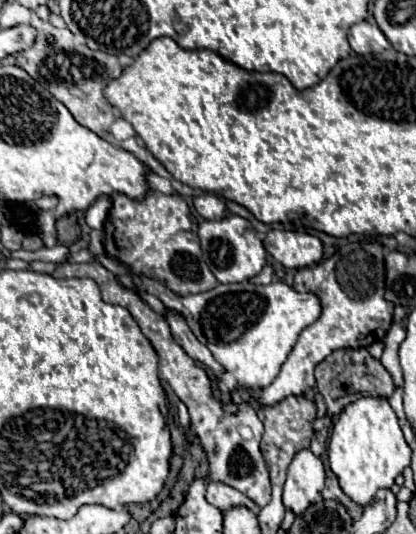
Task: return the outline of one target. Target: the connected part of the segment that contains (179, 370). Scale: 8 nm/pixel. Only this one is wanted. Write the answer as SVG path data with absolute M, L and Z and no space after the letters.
M96 260L88 262L88 264L64 262L62 266L56 266L52 276L54 278L74 278L74 276L76 278L92 278L100 286L104 302L124 306L134 316L142 334L150 340L150 344L154 346L154 350L158 354L160 378L166 380L172 386L172 390L176 392L176 396L188 406L192 430L200 438L200 444L204 446L204 450L208 454L210 480L226 482L226 484L234 486L236 490L246 494L256 506L264 508L270 502L270 476L268 476L266 462L258 448L264 428L262 428L262 422L258 420L256 412L248 404L232 404L232 402L226 404L226 402L214 398L212 396L212 378L202 368L196 366L196 362L182 350L182 346L178 346L174 342L174 338L170 334L170 326L164 320L164 316L156 314L148 304L144 304L142 298L134 290L122 286L118 282L118 278L112 272L108 272L102 264L98 264Z

